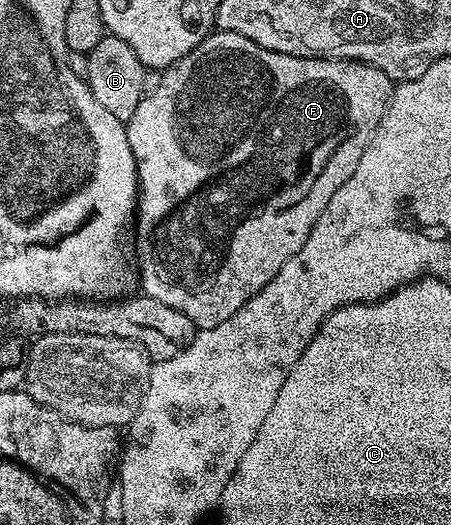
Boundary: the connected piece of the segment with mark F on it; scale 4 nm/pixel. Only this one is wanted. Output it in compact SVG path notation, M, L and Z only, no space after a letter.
M212 31L211 35L205 37L193 51L185 54L185 58L181 58L176 64L171 65L162 73L163 76L155 84L155 89L148 91L144 95L143 100L137 106L137 110L133 110L133 118L126 121L125 127L127 137L129 138L129 146L133 150L133 158L137 166L137 174L139 175L139 195L137 197L137 211L133 216L133 232L135 228L135 256L139 259L139 268L137 264L137 280L143 283L141 288L142 295L149 298L157 298L157 302L165 302L165 306L173 306L173 310L181 310L181 314L185 314L193 323L196 329L216 328L221 326L221 322L225 322L229 318L233 318L233 314L237 314L237 310L241 310L241 306L245 306L245 302L249 302L249 298L253 298L261 290L265 290L265 286L269 286L269 282L273 282L273 278L281 270L281 266L285 266L285 262L289 262L289 258L293 258L293 254L297 254L297 250L301 250L301 246L305 246L305 238L309 238L309 234L313 230L315 223L309 216L285 216L289 214L289 210L293 210L299 204L293 204L299 198L307 198L311 194L311 188L314 184L322 181L323 171L333 164L333 154L337 154L337 142L341 142L341 138L346 140L352 138L367 138L372 132L377 130L377 126L385 118L387 107L391 101L393 91L393 82L381 71L371 64L363 64L359 60L324 60L318 56L294 56L293 54L281 54L274 52L263 46L257 46L257 42L253 42L249 38L245 38L241 34L233 34L232 32Z

